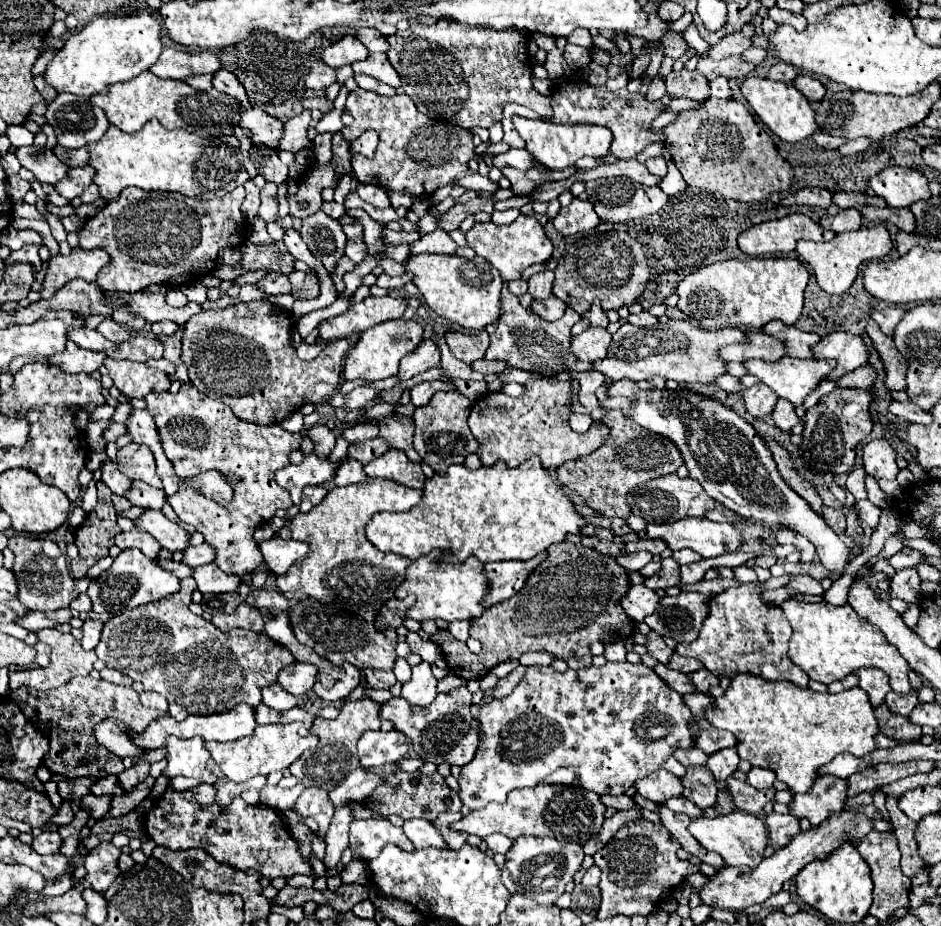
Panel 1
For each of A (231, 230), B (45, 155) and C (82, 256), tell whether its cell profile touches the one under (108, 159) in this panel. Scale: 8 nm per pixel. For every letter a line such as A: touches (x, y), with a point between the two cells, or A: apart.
A: touches (157, 190)
B: apart
C: apart

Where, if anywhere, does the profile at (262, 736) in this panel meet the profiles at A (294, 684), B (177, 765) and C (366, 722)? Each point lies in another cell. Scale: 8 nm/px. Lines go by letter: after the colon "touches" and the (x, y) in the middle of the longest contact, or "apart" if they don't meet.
A: apart
B: touches (208, 750)
C: touches (297, 758)

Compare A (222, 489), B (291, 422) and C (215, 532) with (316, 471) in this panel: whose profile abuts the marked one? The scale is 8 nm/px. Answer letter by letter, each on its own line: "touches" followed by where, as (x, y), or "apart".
A: apart
B: apart
C: touches (281, 485)

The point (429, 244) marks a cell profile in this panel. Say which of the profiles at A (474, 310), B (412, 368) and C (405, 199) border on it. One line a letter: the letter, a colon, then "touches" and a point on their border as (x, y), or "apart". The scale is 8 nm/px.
A: touches (432, 253)
B: apart
C: apart

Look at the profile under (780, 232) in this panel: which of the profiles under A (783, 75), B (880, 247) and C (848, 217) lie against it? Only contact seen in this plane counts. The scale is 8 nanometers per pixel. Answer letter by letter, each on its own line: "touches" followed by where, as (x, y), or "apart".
A: apart
B: touches (814, 240)
C: touches (825, 228)

